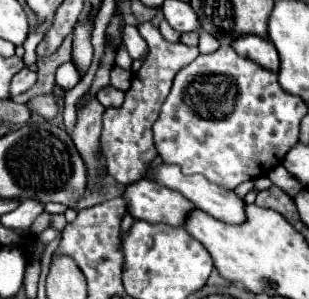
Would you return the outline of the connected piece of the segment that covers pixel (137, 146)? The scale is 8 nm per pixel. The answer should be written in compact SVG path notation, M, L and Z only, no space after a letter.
M152 23L138 25L140 35L146 39L150 47L148 59L142 63L142 67L132 77L132 87L126 93L126 101L120 109L106 109L104 111L104 129L102 129L102 155L106 159L108 173L122 185L132 185L146 177L148 165L158 157L154 139L152 139L152 125L158 119L160 107L166 101L174 75L192 63L198 57L198 47L188 47L184 43L170 43L166 41L158 27Z

